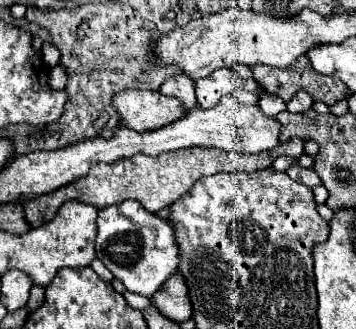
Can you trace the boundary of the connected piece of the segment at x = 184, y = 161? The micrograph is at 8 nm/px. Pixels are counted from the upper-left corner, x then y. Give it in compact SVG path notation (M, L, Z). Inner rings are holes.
M299 137L289 139L287 143L279 143L275 149L265 151L265 153L237 153L237 151L223 151L223 149L207 149L207 147L193 147L193 149L179 149L173 153L163 153L157 157L147 157L147 155L135 155L131 159L123 159L117 163L97 163L89 170L89 175L83 179L73 181L71 185L65 185L49 195L37 197L29 203L23 203L25 207L25 217L33 227L39 227L43 223L49 223L59 207L65 201L77 199L81 203L95 205L99 209L117 205L125 199L135 199L139 201L147 211L157 213L163 207L169 207L173 201L177 201L181 195L185 195L199 177L203 175L213 175L213 173L255 173L261 169L267 169L273 159L277 157L289 157L297 161L303 155L303 141Z

